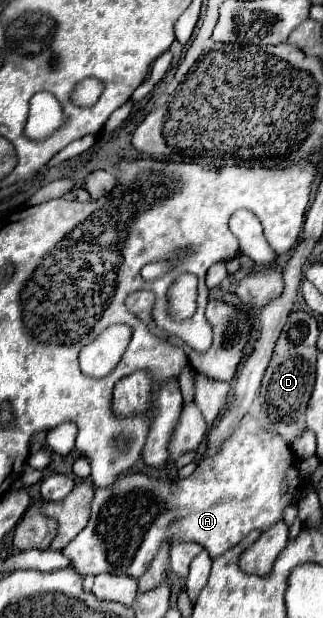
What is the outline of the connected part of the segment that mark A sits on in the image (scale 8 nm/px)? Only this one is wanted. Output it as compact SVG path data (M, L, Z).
M244 415L236 431L214 455L204 457L190 477L154 479L146 473L128 473L106 489L98 487L90 505L88 525L62 553L72 559L74 571L80 575L112 573L128 575L134 579L146 573L162 543L174 543L178 541L178 537L180 541L200 543L210 553L210 557L216 559L218 555L236 547L250 531L266 531L274 523L282 521L284 509L292 503L298 503L304 487L306 485L300 475L300 461L290 451L288 443L280 435L264 431L256 417Z

